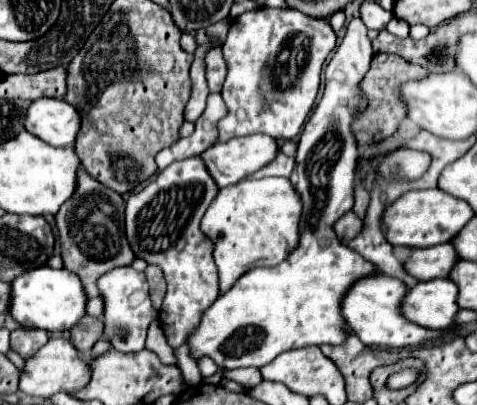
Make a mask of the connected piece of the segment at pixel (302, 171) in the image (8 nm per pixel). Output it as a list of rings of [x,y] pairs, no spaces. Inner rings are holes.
[[[353,19],[325,69],[323,99],[297,145],[291,183],[303,199],[299,247],[277,267],[255,267],[245,273],[203,313],[201,325],[187,339],[195,359],[209,355],[221,369],[263,367],[283,351],[309,345],[341,345],[351,333],[341,315],[341,301],[355,281],[377,273],[359,253],[339,241],[333,225],[353,207],[359,151],[351,133],[351,119],[365,105],[357,85],[369,69],[371,51],[367,27],[361,19]]]

